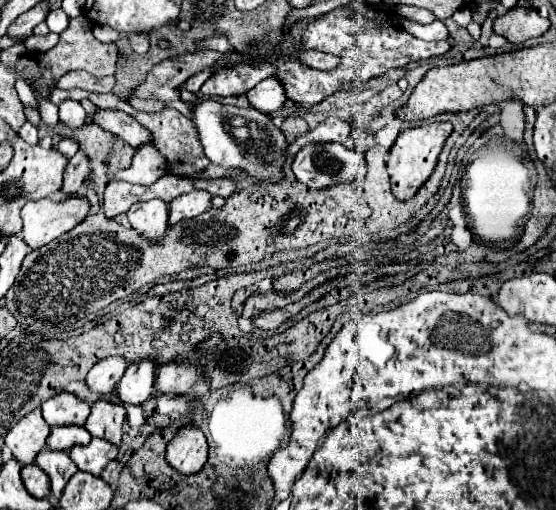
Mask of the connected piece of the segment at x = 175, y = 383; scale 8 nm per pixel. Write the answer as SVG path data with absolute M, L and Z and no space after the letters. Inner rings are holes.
M168 363L162 365L156 373L156 387L154 387L154 397L162 395L192 395L196 401L202 401L208 397L208 385L204 375L200 373L200 367L192 363L176 365Z

